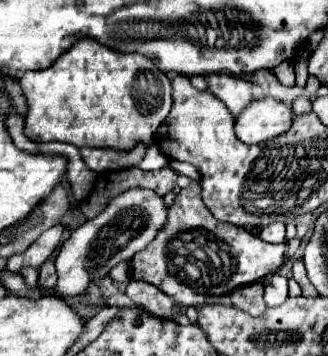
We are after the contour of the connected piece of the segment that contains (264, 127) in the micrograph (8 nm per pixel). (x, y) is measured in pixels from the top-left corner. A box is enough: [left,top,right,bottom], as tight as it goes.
[235,97,291,145]

